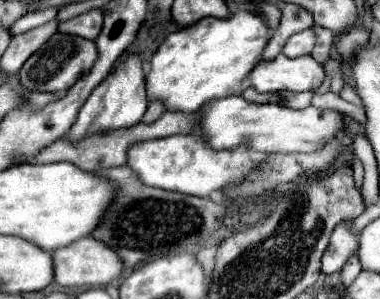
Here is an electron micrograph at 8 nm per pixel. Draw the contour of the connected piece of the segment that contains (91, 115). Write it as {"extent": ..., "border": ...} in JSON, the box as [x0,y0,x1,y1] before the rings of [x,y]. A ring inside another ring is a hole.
{"extent":[67,53,147,139],"border":[[[133,53],[127,55],[125,59],[121,59],[113,73],[103,79],[93,93],[89,95],[89,99],[85,101],[85,105],[79,111],[79,117],[75,121],[75,125],[71,127],[67,139],[83,139],[91,133],[97,131],[111,131],[111,129],[121,129],[121,127],[131,127],[135,123],[139,123],[147,111],[147,91],[145,91],[145,69],[143,69],[143,57]]]}

